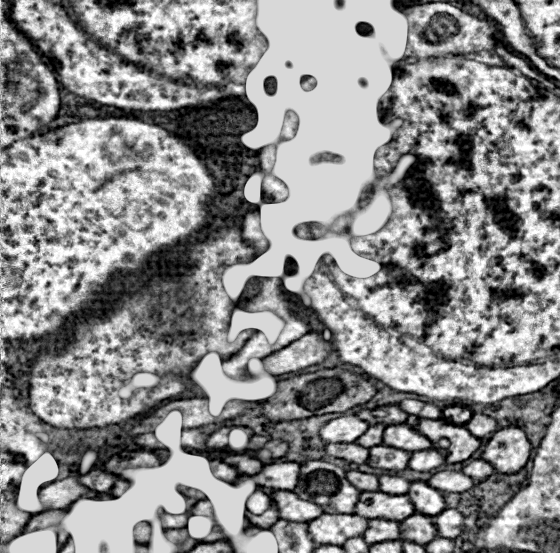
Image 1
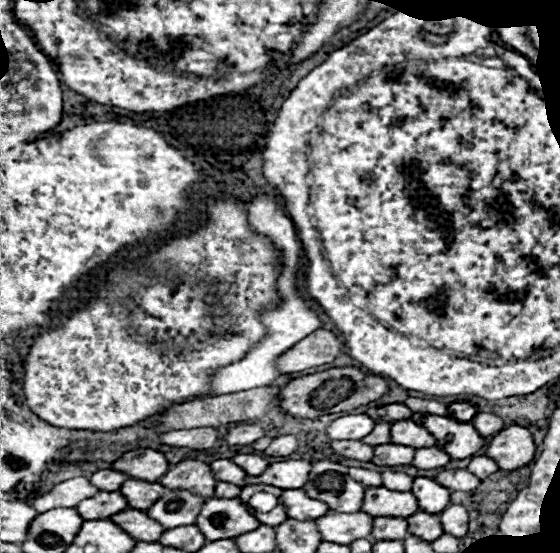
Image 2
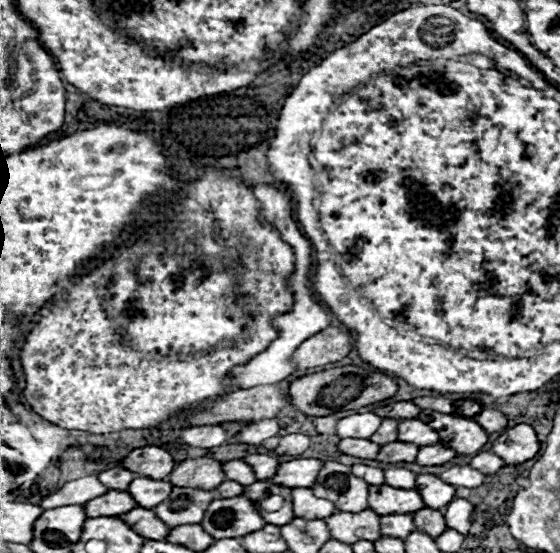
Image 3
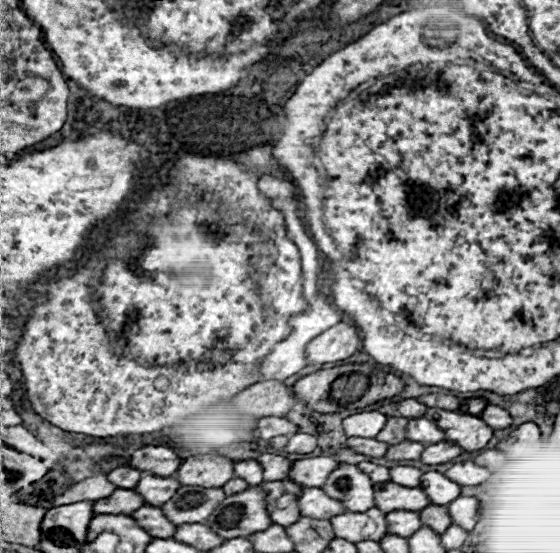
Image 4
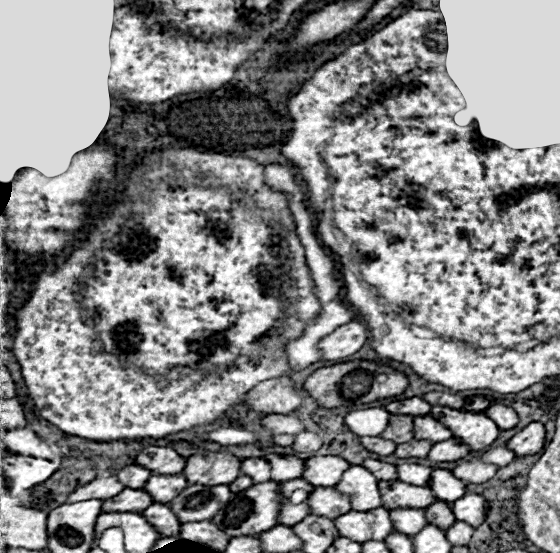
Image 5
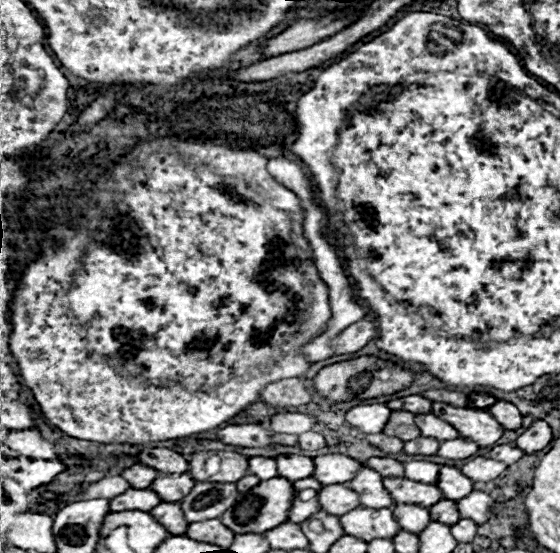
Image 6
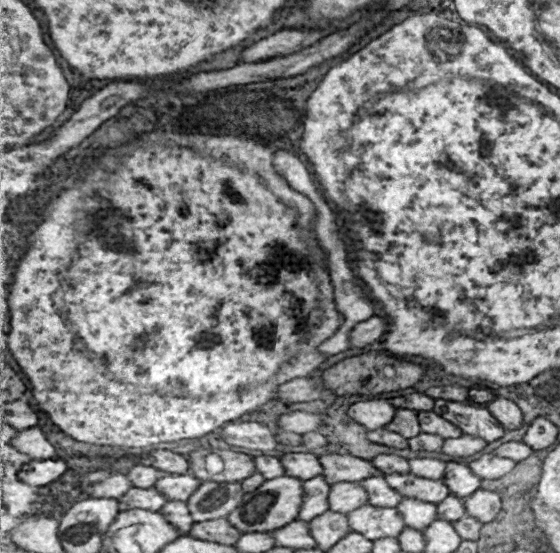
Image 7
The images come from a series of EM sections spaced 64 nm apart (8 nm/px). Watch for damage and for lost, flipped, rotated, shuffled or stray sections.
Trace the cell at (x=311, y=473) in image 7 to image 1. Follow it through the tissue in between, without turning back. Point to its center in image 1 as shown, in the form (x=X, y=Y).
(x=248, y=466)

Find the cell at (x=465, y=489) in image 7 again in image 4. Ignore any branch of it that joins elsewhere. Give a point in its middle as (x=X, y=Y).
(x=441, y=490)

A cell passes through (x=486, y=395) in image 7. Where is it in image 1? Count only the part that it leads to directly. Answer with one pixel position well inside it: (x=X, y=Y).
(x=457, y=414)

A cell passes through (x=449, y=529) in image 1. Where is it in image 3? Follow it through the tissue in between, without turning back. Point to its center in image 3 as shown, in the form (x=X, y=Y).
(x=459, y=513)

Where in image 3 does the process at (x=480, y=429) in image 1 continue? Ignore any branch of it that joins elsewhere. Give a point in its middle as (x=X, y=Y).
(x=493, y=421)

